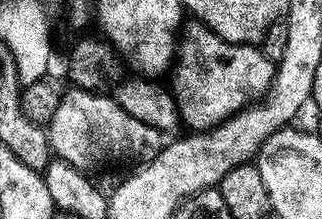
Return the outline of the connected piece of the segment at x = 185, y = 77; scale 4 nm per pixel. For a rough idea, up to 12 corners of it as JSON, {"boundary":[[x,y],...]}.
{"boundary":[[181,27],[172,93],[181,121],[211,130],[273,82],[257,45]]}

